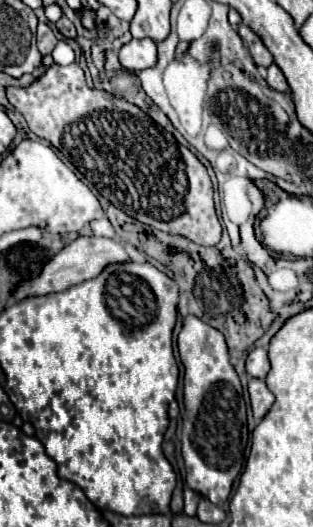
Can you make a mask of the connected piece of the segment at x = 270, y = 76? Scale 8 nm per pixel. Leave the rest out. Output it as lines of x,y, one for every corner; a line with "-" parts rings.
271,64
267,68
267,84
279,92
289,92
289,84
287,84
287,80
277,64

